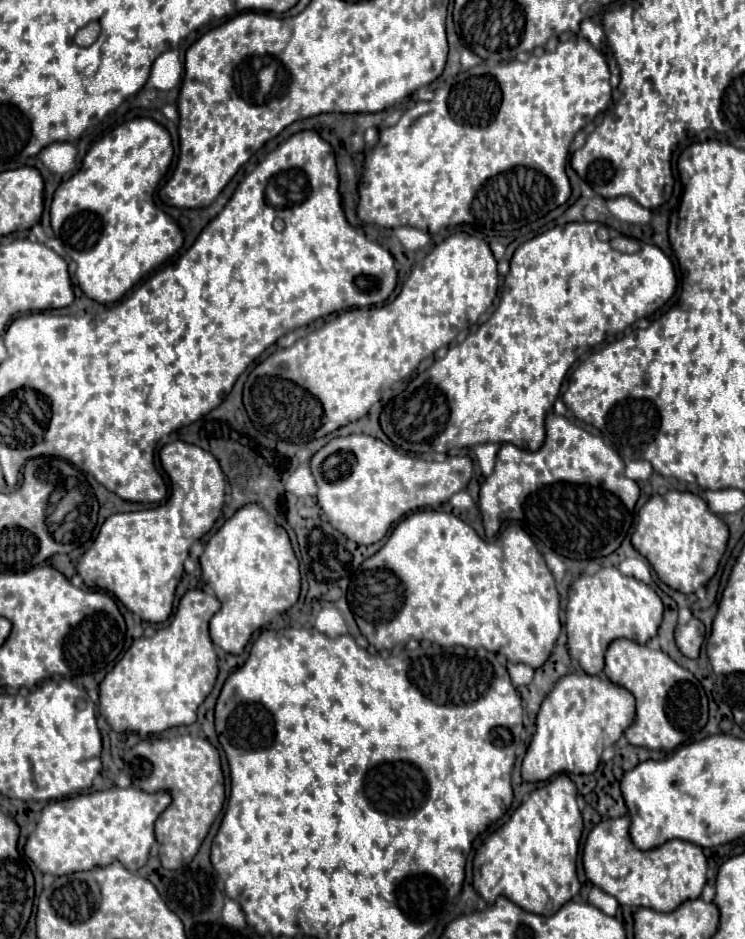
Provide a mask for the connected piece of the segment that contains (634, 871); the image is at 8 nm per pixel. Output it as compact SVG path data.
M628 816L604 818L592 828L582 854L584 870L592 884L612 894L622 906L644 906L658 912L672 912L684 900L694 900L702 894L706 882L706 856L700 846L674 838L652 850L638 850L628 836L628 828Z

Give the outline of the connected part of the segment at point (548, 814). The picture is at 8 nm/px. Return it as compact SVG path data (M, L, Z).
M560 774L534 790L502 828L494 830L474 854L474 888L492 904L498 896L510 898L526 912L552 916L578 894L576 878L578 842L584 829L576 804L576 786L568 774Z

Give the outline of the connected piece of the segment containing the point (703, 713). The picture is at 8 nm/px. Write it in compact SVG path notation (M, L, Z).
M616 638L606 650L604 674L614 684L622 684L636 698L636 720L624 732L634 746L670 752L676 746L690 742L708 722L708 698L698 678L678 666L662 650L652 650L634 640Z

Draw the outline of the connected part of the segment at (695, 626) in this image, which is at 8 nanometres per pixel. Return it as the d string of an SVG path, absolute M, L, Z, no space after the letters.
M690 618L688 624L680 624L676 626L674 638L676 638L676 646L680 648L680 652L688 658L698 658L700 654L700 646L704 642L704 634L706 628L698 618Z

